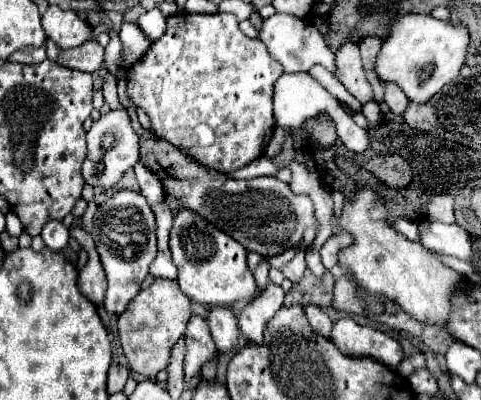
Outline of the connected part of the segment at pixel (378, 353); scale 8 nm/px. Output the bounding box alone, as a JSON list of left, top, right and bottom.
[329,318,403,370]

